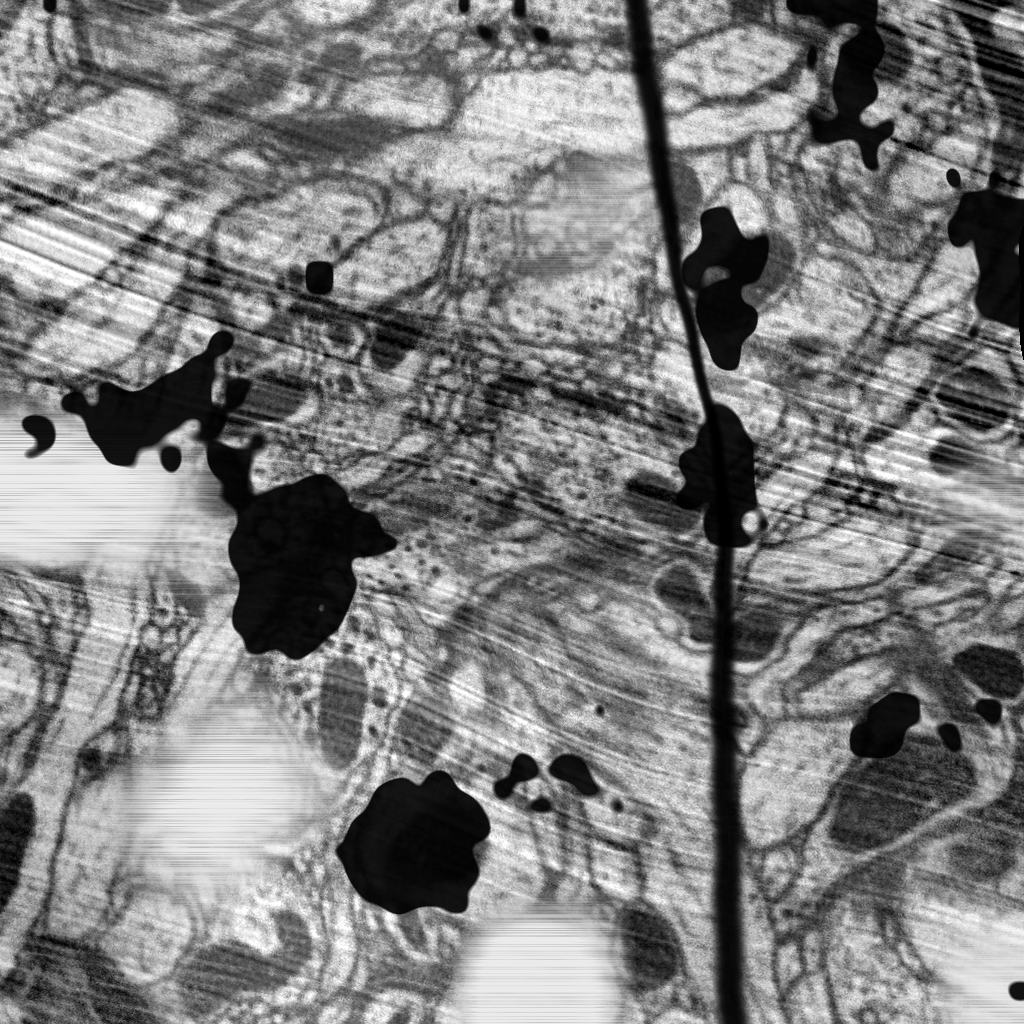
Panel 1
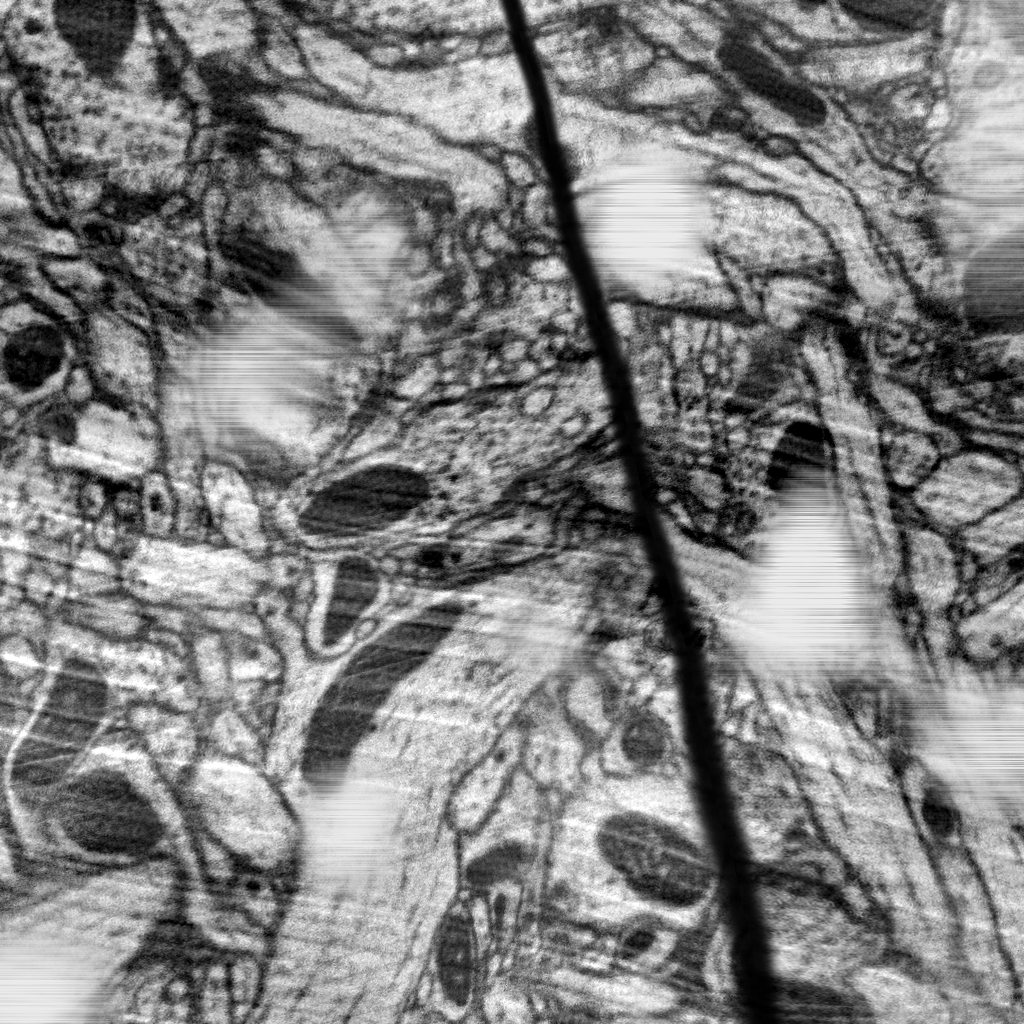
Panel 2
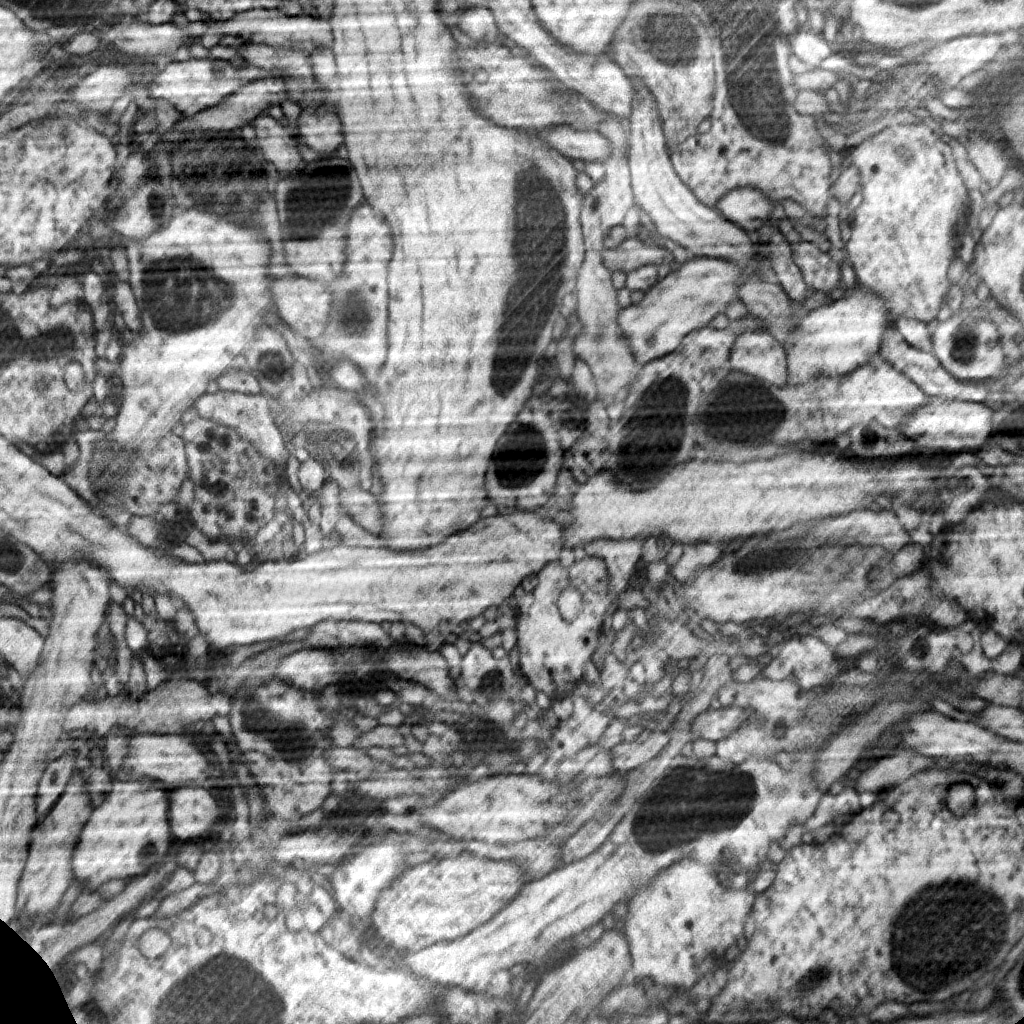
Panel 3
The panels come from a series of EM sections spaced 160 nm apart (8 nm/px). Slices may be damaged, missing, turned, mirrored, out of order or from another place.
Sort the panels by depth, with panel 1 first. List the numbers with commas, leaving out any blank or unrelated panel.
1, 2, 3

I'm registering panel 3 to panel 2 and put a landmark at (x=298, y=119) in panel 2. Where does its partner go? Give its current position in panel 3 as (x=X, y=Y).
(x=914, y=672)

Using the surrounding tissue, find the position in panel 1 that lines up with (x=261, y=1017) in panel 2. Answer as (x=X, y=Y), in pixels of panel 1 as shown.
(x=766, y=1019)

